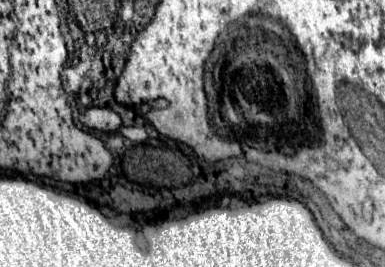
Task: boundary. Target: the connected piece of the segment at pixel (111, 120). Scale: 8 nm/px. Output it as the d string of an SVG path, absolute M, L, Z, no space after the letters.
M92 107L86 109L86 113L80 117L80 121L86 127L98 129L98 131L106 131L106 133L116 133L122 127L122 119L116 111L108 109L108 107Z

